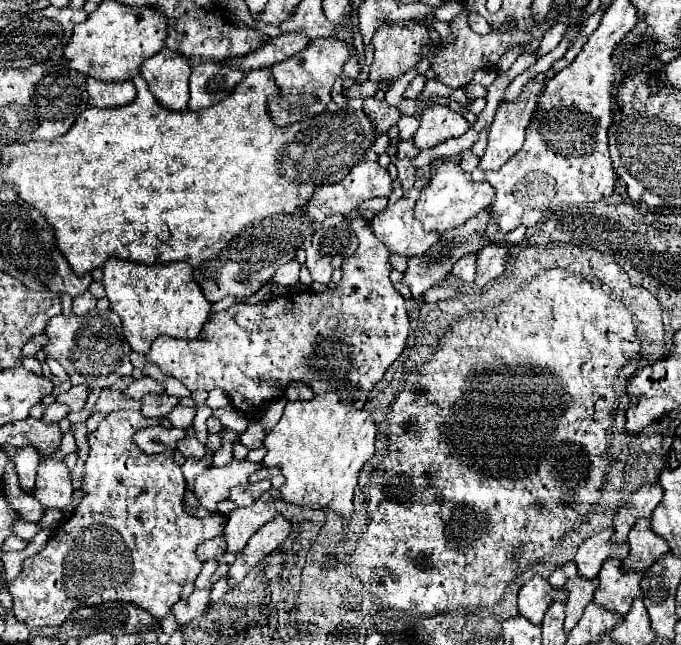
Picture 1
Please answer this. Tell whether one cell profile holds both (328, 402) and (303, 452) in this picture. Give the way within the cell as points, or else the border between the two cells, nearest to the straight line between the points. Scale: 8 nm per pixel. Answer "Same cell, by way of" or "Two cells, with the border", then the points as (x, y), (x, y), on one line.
Same cell, by way of (318, 427)

